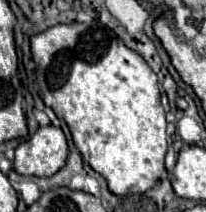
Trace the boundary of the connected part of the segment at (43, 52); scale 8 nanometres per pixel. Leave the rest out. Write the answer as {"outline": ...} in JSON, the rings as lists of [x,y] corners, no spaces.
{"outline":[[[100,22],[58,24],[40,34],[34,34],[30,44],[40,98],[54,110],[58,118],[68,124],[72,140],[84,162],[88,162],[92,170],[106,178],[110,192],[116,196],[150,190],[164,172],[164,156],[170,138],[166,131],[166,114],[160,104],[158,80],[156,74],[148,70],[144,58],[140,58],[140,54],[134,50],[128,50],[128,46],[124,46],[124,42],[120,42],[120,38],[116,38],[116,34]]]}

